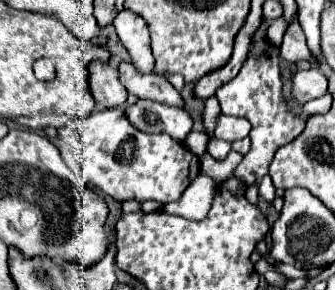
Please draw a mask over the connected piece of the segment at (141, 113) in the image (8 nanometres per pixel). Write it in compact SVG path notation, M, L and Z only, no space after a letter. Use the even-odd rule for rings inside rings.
M138 100L136 104L126 106L126 118L144 132L166 132L178 142L182 142L192 130L192 118L184 108L152 100Z

